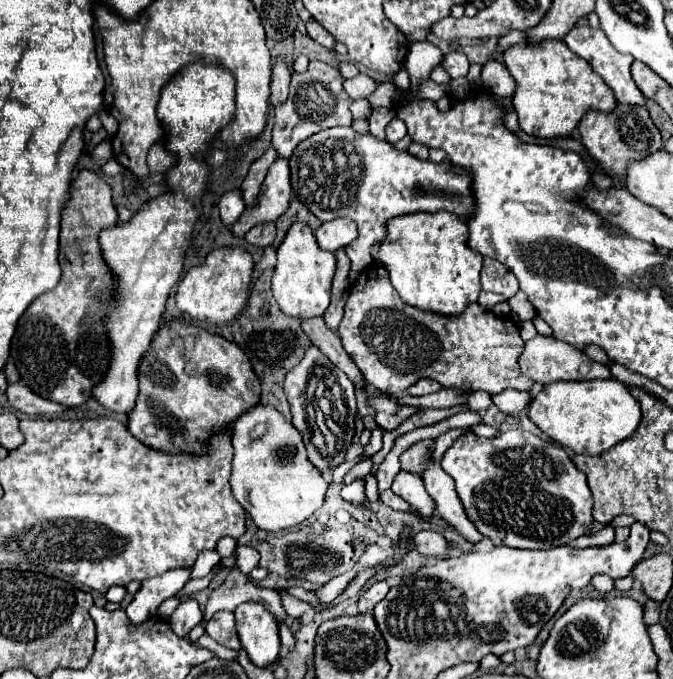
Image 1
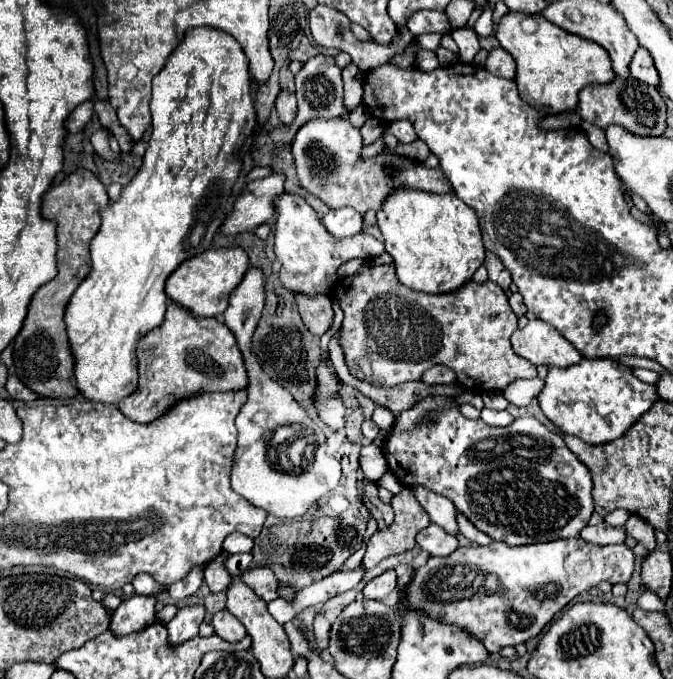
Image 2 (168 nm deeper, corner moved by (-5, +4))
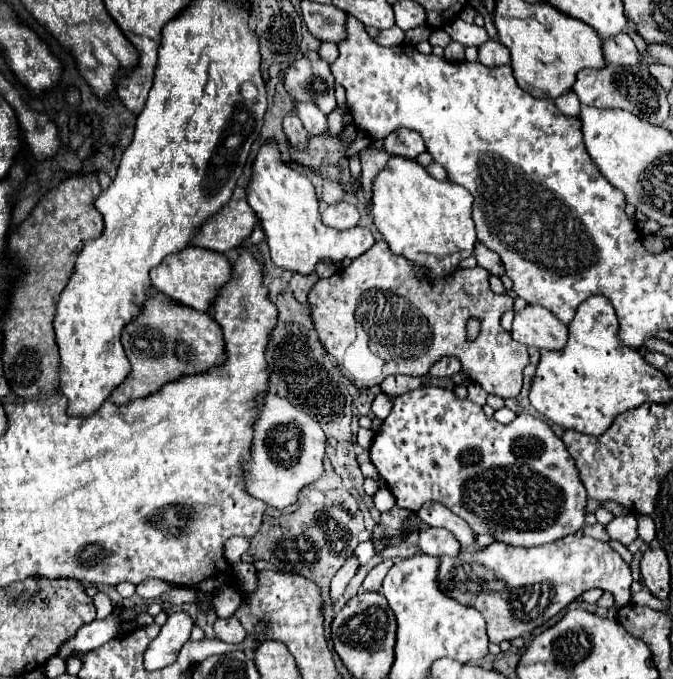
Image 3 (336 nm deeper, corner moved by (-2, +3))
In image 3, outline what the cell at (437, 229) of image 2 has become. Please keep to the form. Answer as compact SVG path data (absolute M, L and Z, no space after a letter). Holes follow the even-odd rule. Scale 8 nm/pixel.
M391 156L373 180L371 216L391 252L409 260L429 282L445 280L459 270L461 260L473 256L477 244L471 220L473 196L453 184L431 178L421 164L403 156Z

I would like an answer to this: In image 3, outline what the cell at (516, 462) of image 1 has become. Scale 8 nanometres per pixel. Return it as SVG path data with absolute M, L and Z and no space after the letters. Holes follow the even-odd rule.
M423 386L421 390L413 390L409 394L401 394L401 398L393 400L393 410L387 416L387 420L381 424L379 432L375 434L371 450L369 450L369 456L371 456L371 464L379 470L379 474L385 478L389 490L393 492L393 496L397 500L397 506L417 512L425 502L437 500L437 502L445 504L451 512L455 512L459 518L463 518L473 528L475 534L491 534L497 542L503 542L503 544L511 544L511 546L539 546L539 544L555 542L559 538L575 534L583 526L585 506L587 506L587 492L585 492L585 486L583 486L583 482L579 478L579 470L577 470L571 454L563 446L561 438L555 436L555 432L549 428L547 422L543 422L543 420L539 420L539 418L535 418L531 414L519 414L511 424L499 424L495 418L485 416L483 408L473 404L471 400L459 400L451 390L445 390L445 388Z

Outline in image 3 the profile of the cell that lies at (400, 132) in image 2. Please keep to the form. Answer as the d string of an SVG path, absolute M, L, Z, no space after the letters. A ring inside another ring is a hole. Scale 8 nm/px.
M399 128L399 130L391 132L385 138L385 150L389 154L399 154L399 156L405 156L405 158L415 158L421 152L425 152L425 144L423 144L423 138L415 130Z

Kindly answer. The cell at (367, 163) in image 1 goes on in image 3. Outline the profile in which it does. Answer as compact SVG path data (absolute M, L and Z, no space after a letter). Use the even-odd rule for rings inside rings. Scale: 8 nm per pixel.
M295 102L295 110L309 136L319 136L327 132L327 116L321 114L321 110L313 106L313 102Z

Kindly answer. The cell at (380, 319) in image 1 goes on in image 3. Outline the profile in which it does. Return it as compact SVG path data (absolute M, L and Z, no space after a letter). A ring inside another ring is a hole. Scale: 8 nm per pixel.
M379 240L369 252L353 260L351 266L335 272L331 278L319 280L309 294L309 304L311 304L311 320L315 324L319 340L323 342L325 350L337 360L339 370L351 376L351 382L355 386L363 386L363 388L379 386L387 376L393 376L393 374L425 376L439 358L453 356L461 360L461 366L467 378L483 386L483 390L487 390L489 394L495 394L501 398L513 398L521 392L523 368L529 364L529 352L519 342L513 342L511 334L499 326L503 312L513 308L513 298L491 292L489 272L481 266L475 266L471 270L461 268L457 270L457 274L453 274L453 278L447 278L445 282L433 282L433 284L421 282L419 278L413 276L411 266L401 256L391 252L385 240ZM471 316L481 320L481 332L473 342L467 342L465 328ZM359 334L365 334L365 342L369 340L367 342L369 352L363 350L361 358L353 366L345 366L343 356L347 348L357 340ZM367 364L379 364L379 376L367 376Z

